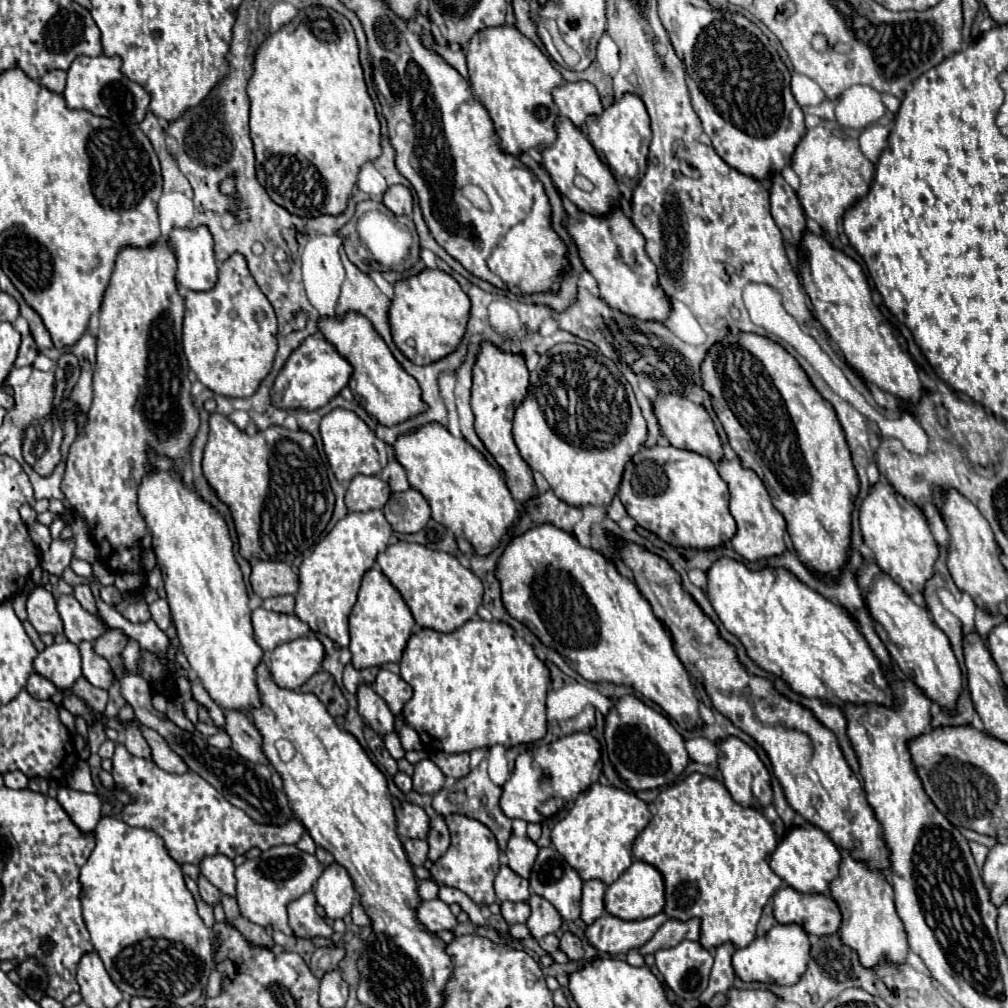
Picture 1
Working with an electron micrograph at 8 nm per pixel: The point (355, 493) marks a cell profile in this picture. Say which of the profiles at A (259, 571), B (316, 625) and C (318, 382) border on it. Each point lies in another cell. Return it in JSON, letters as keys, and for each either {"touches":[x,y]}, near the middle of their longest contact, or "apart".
{"A":"apart","B":{"touches":[365,511]},"C":"apart"}

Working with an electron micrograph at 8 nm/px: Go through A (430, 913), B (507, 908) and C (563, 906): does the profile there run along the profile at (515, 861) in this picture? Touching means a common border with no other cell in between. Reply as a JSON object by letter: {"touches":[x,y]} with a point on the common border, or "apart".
{"A":"apart","B":"apart","C":{"touches":[534,862]}}

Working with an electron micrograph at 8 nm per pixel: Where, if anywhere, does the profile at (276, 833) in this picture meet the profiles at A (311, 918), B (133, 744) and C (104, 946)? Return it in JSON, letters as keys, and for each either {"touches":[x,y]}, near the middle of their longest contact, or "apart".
{"A":"apart","B":{"touches":[133,754]},"C":{"touches":[158,836]}}

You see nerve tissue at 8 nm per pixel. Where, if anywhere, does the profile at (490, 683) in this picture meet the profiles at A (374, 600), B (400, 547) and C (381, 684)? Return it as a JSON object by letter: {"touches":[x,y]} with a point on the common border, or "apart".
{"A":{"touches":[406,645]},"B":{"touches":[445,632]},"C":{"touches":[410,688]}}

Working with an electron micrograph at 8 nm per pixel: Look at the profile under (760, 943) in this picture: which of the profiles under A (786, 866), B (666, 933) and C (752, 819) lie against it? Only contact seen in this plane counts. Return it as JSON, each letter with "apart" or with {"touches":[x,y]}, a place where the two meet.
{"A":"apart","B":"apart","C":{"touches":[747,944]}}

